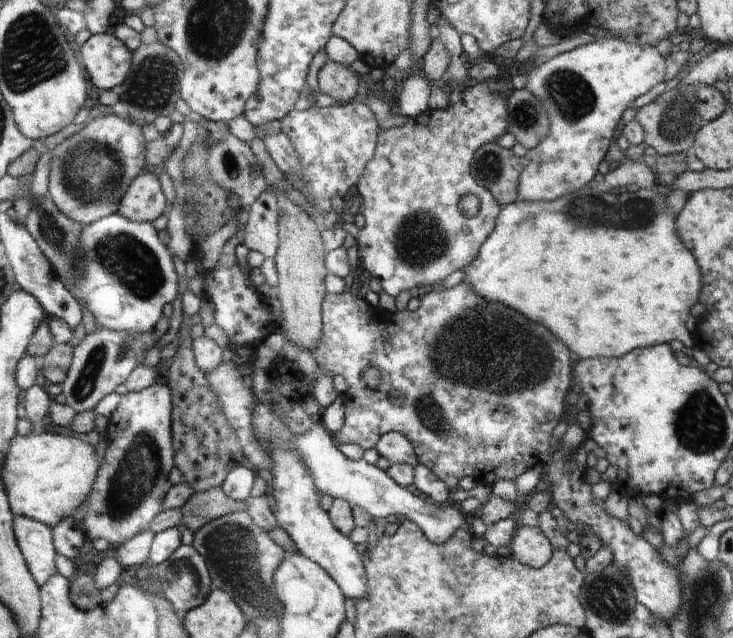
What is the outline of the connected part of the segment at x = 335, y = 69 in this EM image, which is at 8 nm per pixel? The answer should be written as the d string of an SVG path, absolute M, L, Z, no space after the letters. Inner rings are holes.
M326 59L324 66L320 68L317 80L322 94L327 94L337 103L344 104L346 100L352 100L358 90L356 74L350 68L330 59Z

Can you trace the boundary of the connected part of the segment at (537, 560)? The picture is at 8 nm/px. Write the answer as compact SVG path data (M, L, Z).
M522 525L514 533L508 555L519 560L524 566L537 569L546 566L554 552L550 541L538 525Z

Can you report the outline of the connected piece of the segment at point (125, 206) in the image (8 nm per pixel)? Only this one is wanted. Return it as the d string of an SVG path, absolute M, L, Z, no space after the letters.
M146 171L130 186L121 202L119 213L132 222L154 222L166 212L166 208L170 208L168 202L170 200L162 188L158 174Z

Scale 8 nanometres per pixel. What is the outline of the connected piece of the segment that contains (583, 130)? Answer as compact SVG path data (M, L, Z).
M595 38L594 42L586 46L558 54L546 60L544 64L539 62L533 69L526 74L525 88L544 106L544 112L550 122L550 134L536 148L528 149L522 157L525 165L519 178L519 200L553 201L565 194L574 193L582 186L586 187L586 184L596 176L596 166L602 162L612 142L622 112L636 96L644 94L646 90L649 92L650 88L664 81L666 58L650 44L640 46L636 42L624 42L623 39Z

